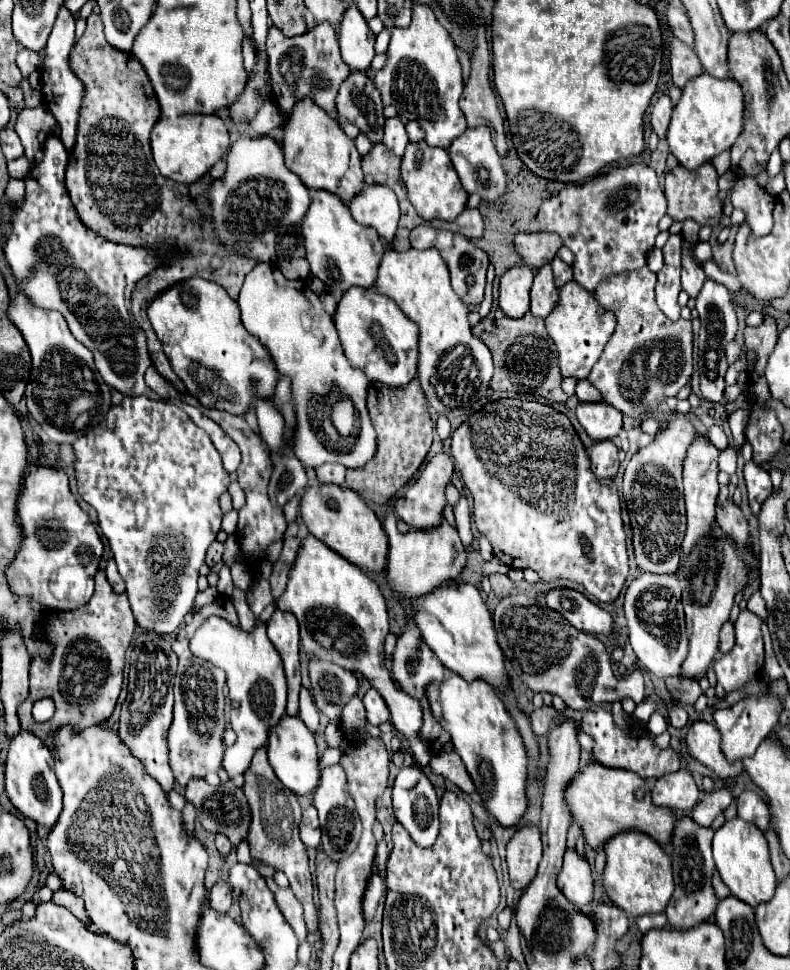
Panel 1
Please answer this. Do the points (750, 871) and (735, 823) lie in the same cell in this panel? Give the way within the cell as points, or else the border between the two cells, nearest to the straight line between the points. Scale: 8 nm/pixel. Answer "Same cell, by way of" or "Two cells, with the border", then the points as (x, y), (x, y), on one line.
Same cell, by way of (753, 870), (742, 856)

